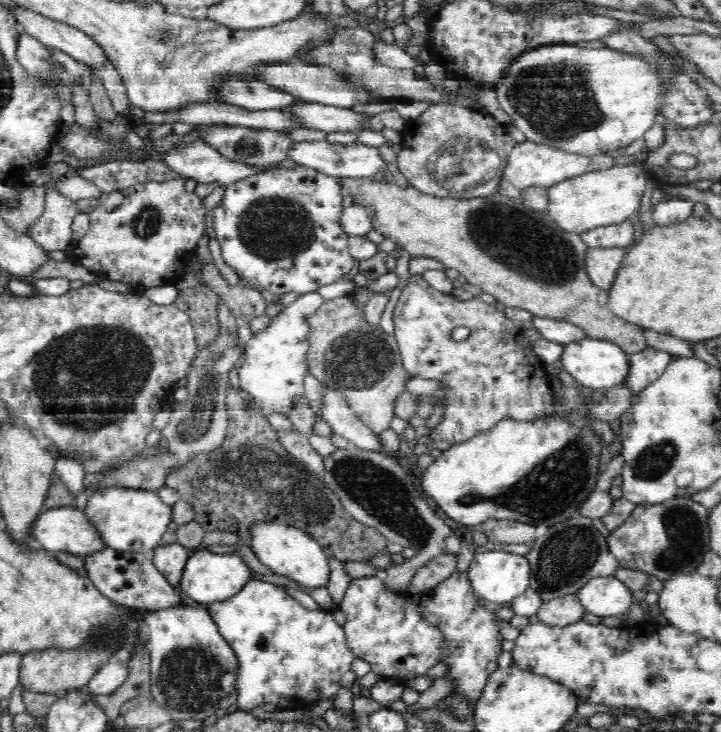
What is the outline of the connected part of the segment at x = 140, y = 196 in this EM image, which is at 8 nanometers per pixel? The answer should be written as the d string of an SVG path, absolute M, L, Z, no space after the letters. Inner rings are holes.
M184 178L166 182L135 184L130 188L102 193L96 208L90 212L88 232L66 250L66 260L86 267L100 280L116 280L129 284L135 291L142 287L172 285L185 275L184 267L194 256L196 244L206 234L206 207L194 191L186 192Z

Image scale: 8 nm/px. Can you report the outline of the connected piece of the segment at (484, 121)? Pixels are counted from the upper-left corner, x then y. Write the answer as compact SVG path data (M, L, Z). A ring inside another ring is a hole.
M434 104L420 116L408 119L401 130L401 151L397 155L397 169L420 192L440 198L476 198L498 192L502 166L509 158L510 146L502 136L506 130L490 113L472 110L456 104ZM498 166L500 174L488 180ZM488 180L484 186L476 186Z

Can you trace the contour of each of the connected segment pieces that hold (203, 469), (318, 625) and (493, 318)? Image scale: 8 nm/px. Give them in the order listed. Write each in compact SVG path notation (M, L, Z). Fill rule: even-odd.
M230 386L226 400L229 422L224 442L210 452L194 455L192 460L184 463L182 467L170 470L164 484L173 486L179 492L181 500L191 504L196 522L201 524L204 530L249 537L253 535L252 522L276 520L278 524L288 524L302 530L316 540L328 556L335 555L335 558L343 562L357 562L365 554L387 548L388 541L382 534L352 519L352 516L344 511L336 493L326 486L321 477L312 475L306 466L283 447L278 431L264 419L264 416L260 416L260 410L251 407L244 392Z
M252 580L230 599L207 604L207 609L224 639L238 655L238 702L235 710L250 712L252 708L260 708L264 704L274 704L278 710L290 706L304 710L321 700L331 700L342 688L340 678L350 670L355 657L348 647L344 627L334 620L328 608L309 610L288 595L284 587Z
M411 275L394 308L393 321L393 335L400 348L403 367L420 378L440 380L441 388L448 388L447 397L438 401L444 407L444 416L430 431L429 437L432 440L448 440L453 445L458 444L480 432L486 432L505 417L535 419L540 413L554 408L549 382L551 369L535 356L533 343L524 337L519 325L503 312L498 312L492 300L481 296L457 299L430 286L422 275ZM458 326L471 329L467 339L460 341L452 338L452 330Z

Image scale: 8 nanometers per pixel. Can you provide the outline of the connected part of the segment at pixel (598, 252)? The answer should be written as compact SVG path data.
M624 247L588 248L585 253L585 267L591 281L602 290L612 288L621 261L624 260Z

